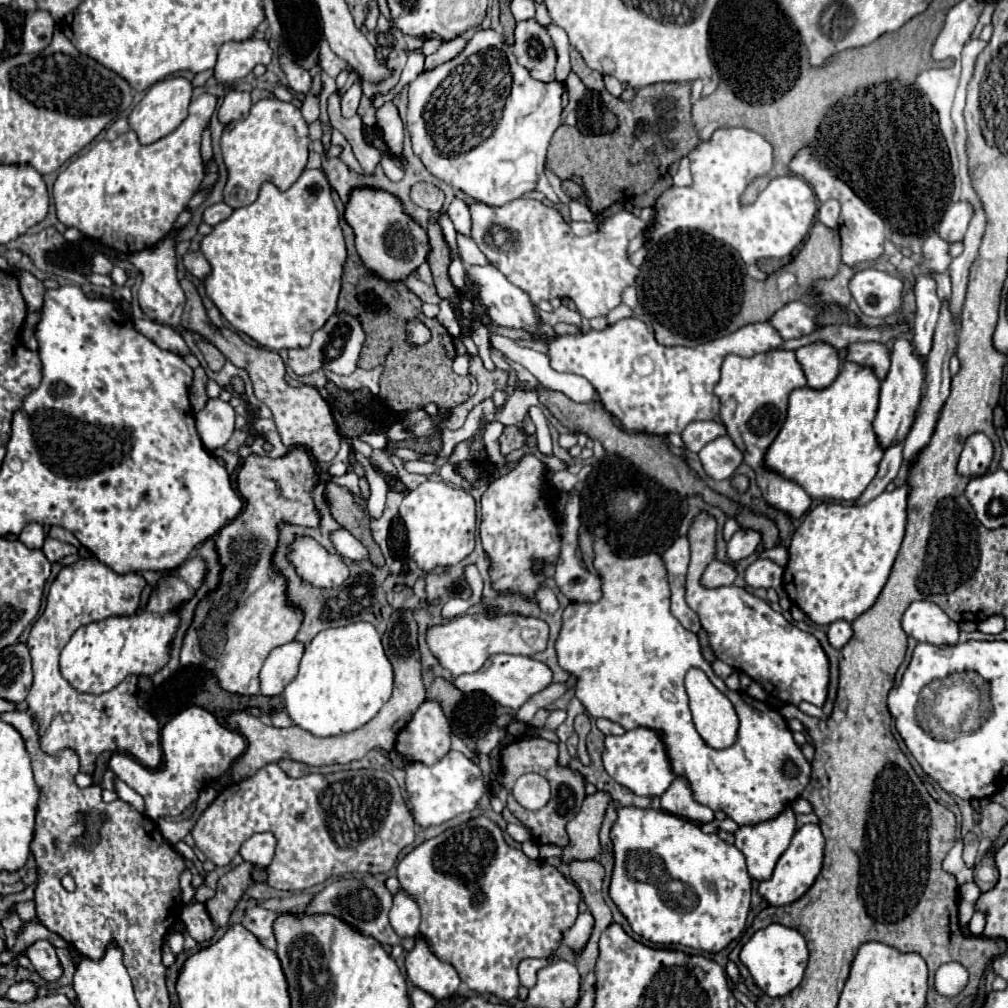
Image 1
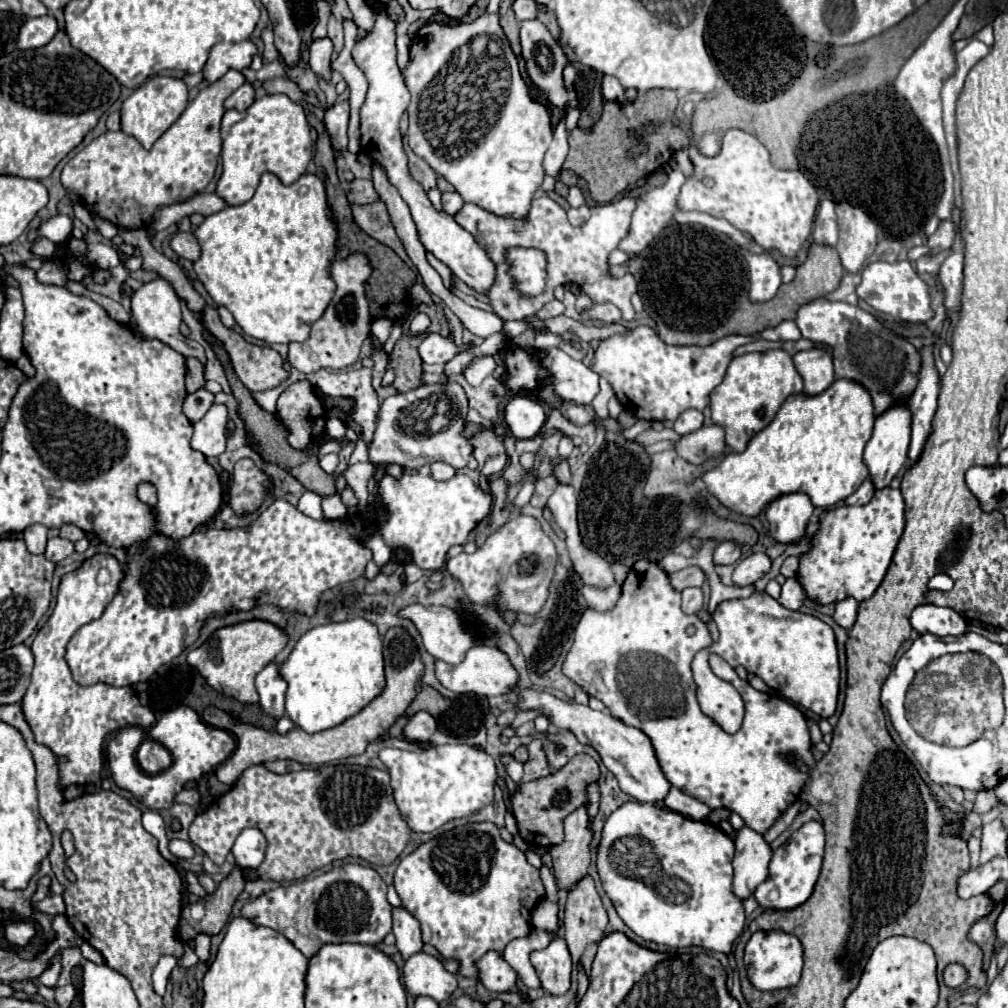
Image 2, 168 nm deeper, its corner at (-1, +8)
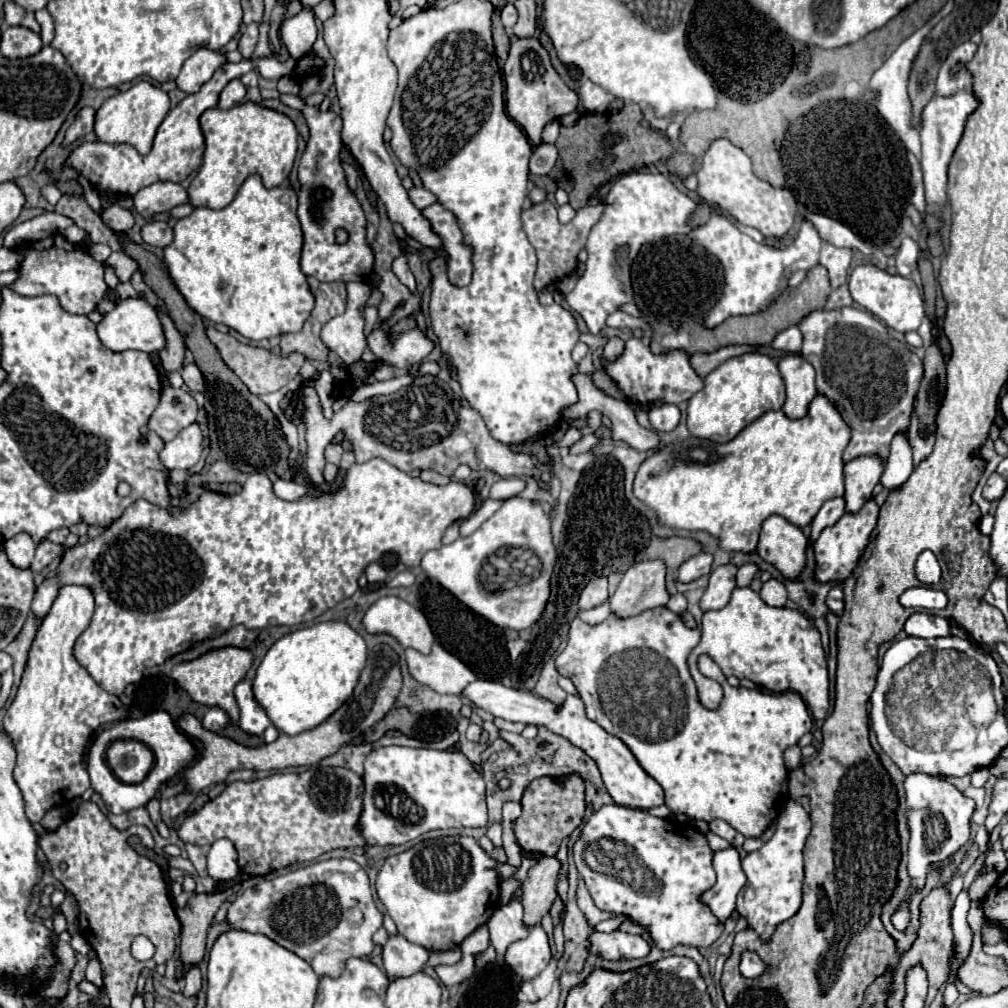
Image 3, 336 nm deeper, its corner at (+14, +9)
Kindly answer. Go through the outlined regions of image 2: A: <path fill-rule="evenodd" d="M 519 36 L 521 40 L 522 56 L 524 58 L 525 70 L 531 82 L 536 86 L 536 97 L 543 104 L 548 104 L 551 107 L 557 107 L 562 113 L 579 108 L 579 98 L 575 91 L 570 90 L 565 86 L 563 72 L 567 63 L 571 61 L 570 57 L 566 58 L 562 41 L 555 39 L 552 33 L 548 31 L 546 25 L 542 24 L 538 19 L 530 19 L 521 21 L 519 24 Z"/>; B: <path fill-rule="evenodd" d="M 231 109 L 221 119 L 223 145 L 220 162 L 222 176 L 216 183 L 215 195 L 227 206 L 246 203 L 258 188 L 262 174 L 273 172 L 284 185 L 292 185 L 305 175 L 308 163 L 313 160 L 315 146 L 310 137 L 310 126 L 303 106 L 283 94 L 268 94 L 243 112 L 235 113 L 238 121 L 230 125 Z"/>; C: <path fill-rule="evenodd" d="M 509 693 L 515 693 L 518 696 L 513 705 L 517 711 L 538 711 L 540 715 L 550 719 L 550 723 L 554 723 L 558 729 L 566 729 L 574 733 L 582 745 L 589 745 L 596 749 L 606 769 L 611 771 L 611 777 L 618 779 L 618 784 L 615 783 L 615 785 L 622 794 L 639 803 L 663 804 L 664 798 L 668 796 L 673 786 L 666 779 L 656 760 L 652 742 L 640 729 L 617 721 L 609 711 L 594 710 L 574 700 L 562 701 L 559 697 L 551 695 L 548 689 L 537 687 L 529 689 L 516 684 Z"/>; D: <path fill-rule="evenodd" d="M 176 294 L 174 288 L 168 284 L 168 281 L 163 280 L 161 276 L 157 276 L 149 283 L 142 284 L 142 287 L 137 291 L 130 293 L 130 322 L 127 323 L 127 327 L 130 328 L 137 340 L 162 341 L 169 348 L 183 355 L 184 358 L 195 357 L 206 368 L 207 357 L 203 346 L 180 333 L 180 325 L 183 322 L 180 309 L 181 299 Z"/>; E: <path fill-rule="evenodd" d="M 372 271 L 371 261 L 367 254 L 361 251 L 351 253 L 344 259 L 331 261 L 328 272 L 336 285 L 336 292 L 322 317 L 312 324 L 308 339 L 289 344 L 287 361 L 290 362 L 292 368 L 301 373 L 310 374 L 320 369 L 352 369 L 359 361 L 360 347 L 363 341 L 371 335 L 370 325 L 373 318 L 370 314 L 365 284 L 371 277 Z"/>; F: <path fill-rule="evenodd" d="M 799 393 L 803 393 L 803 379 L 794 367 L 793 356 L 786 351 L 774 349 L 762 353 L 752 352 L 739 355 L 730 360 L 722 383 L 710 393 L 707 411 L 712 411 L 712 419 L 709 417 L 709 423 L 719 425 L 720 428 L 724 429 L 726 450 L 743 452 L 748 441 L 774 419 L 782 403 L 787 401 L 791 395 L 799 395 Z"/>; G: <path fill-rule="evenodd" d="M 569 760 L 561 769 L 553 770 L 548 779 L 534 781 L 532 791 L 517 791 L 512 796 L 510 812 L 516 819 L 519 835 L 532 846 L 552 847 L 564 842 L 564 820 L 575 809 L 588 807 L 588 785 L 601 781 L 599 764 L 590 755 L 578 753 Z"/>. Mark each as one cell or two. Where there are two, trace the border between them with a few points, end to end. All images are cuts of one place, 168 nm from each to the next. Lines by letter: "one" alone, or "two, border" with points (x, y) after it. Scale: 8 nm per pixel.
A: one
B: one
C: one
D: one
E: one
F: one
G: one

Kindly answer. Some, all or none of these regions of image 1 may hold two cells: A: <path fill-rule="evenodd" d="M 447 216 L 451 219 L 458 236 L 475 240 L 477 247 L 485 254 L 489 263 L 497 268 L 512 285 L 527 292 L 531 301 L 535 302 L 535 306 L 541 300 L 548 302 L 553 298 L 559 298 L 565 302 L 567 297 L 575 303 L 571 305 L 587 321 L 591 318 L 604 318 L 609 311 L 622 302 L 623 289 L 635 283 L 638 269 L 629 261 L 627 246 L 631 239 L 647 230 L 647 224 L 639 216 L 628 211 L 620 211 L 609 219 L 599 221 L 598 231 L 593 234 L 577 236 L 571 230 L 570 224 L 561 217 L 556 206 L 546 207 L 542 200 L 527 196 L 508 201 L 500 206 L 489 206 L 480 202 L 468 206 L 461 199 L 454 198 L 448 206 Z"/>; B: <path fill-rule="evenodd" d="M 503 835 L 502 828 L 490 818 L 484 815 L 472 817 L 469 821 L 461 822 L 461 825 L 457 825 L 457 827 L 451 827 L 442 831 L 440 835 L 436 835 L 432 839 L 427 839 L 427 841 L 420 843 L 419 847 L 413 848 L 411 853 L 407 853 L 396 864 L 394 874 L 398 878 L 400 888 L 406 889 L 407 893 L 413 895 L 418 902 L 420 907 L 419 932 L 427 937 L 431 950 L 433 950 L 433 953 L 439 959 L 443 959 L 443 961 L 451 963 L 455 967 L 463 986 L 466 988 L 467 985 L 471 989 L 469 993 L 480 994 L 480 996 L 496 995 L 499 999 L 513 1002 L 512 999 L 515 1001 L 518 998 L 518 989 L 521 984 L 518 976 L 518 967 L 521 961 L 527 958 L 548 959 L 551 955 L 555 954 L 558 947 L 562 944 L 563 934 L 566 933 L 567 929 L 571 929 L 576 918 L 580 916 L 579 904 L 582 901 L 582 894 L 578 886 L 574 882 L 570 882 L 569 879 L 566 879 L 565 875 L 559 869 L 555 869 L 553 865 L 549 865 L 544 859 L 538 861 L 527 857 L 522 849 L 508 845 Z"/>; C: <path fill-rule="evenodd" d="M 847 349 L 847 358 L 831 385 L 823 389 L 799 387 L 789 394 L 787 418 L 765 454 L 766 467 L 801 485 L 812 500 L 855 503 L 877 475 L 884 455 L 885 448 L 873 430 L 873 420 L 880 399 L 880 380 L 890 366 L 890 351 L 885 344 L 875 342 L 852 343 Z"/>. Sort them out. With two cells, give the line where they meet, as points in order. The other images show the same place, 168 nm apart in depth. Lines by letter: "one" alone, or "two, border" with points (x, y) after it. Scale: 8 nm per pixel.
A: two, border (469, 206), (471, 222), (471, 237)
B: one
C: two, border (846, 360), (866, 364), (880, 379)

